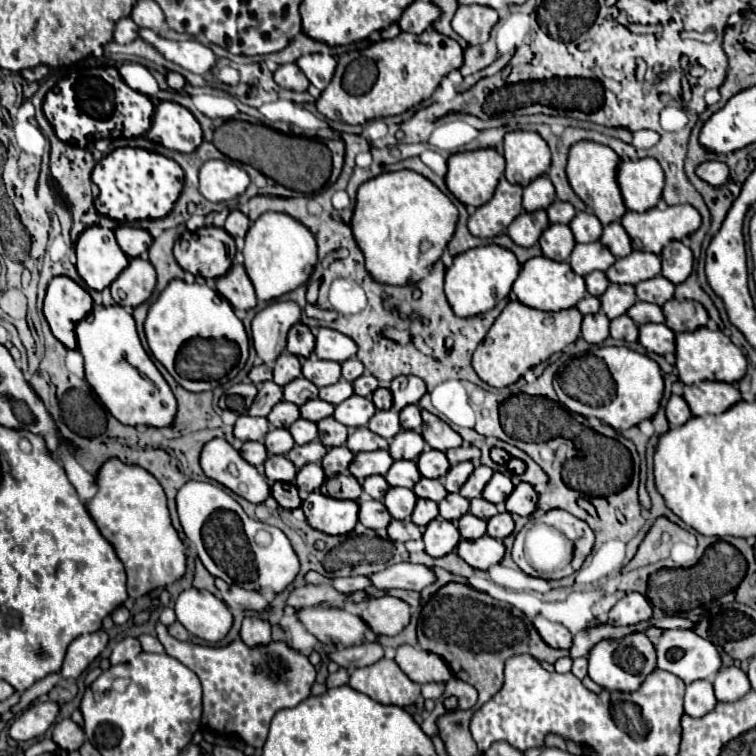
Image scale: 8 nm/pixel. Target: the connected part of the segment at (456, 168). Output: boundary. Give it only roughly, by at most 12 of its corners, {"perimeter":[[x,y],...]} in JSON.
{"perimeter":[[495,149],[451,155],[447,189],[481,207],[505,171]]}

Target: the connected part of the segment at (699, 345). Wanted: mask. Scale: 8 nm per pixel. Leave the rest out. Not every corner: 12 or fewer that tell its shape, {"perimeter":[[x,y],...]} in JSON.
{"perimeter":[[707,327],[677,335],[679,379],[737,383],[743,351]]}

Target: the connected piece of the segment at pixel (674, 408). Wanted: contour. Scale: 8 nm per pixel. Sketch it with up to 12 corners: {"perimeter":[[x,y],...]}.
{"perimeter":[[673,395],[665,411],[671,429],[691,419],[683,397]]}

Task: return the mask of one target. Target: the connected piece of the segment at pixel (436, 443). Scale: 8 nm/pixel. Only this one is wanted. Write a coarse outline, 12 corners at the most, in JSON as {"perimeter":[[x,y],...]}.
{"perimeter":[[423,413],[421,435],[431,449],[447,451],[461,445],[437,415]]}

